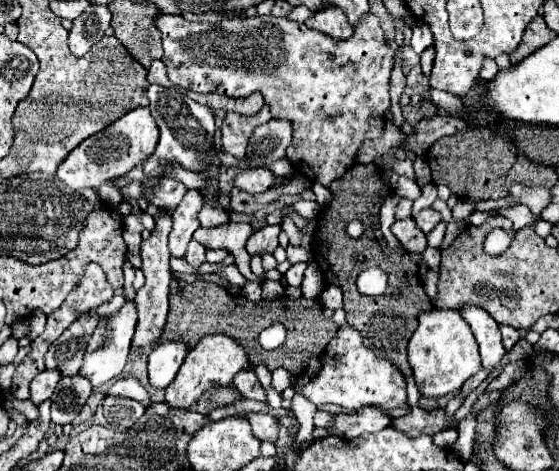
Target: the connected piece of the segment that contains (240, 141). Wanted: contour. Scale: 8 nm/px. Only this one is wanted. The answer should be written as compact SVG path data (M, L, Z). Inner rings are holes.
M264 105L256 115L242 117L240 113L226 113L222 121L222 137L220 137L220 153L234 155L238 159L244 159L246 155L246 143L254 127L270 121L272 115L268 107Z

